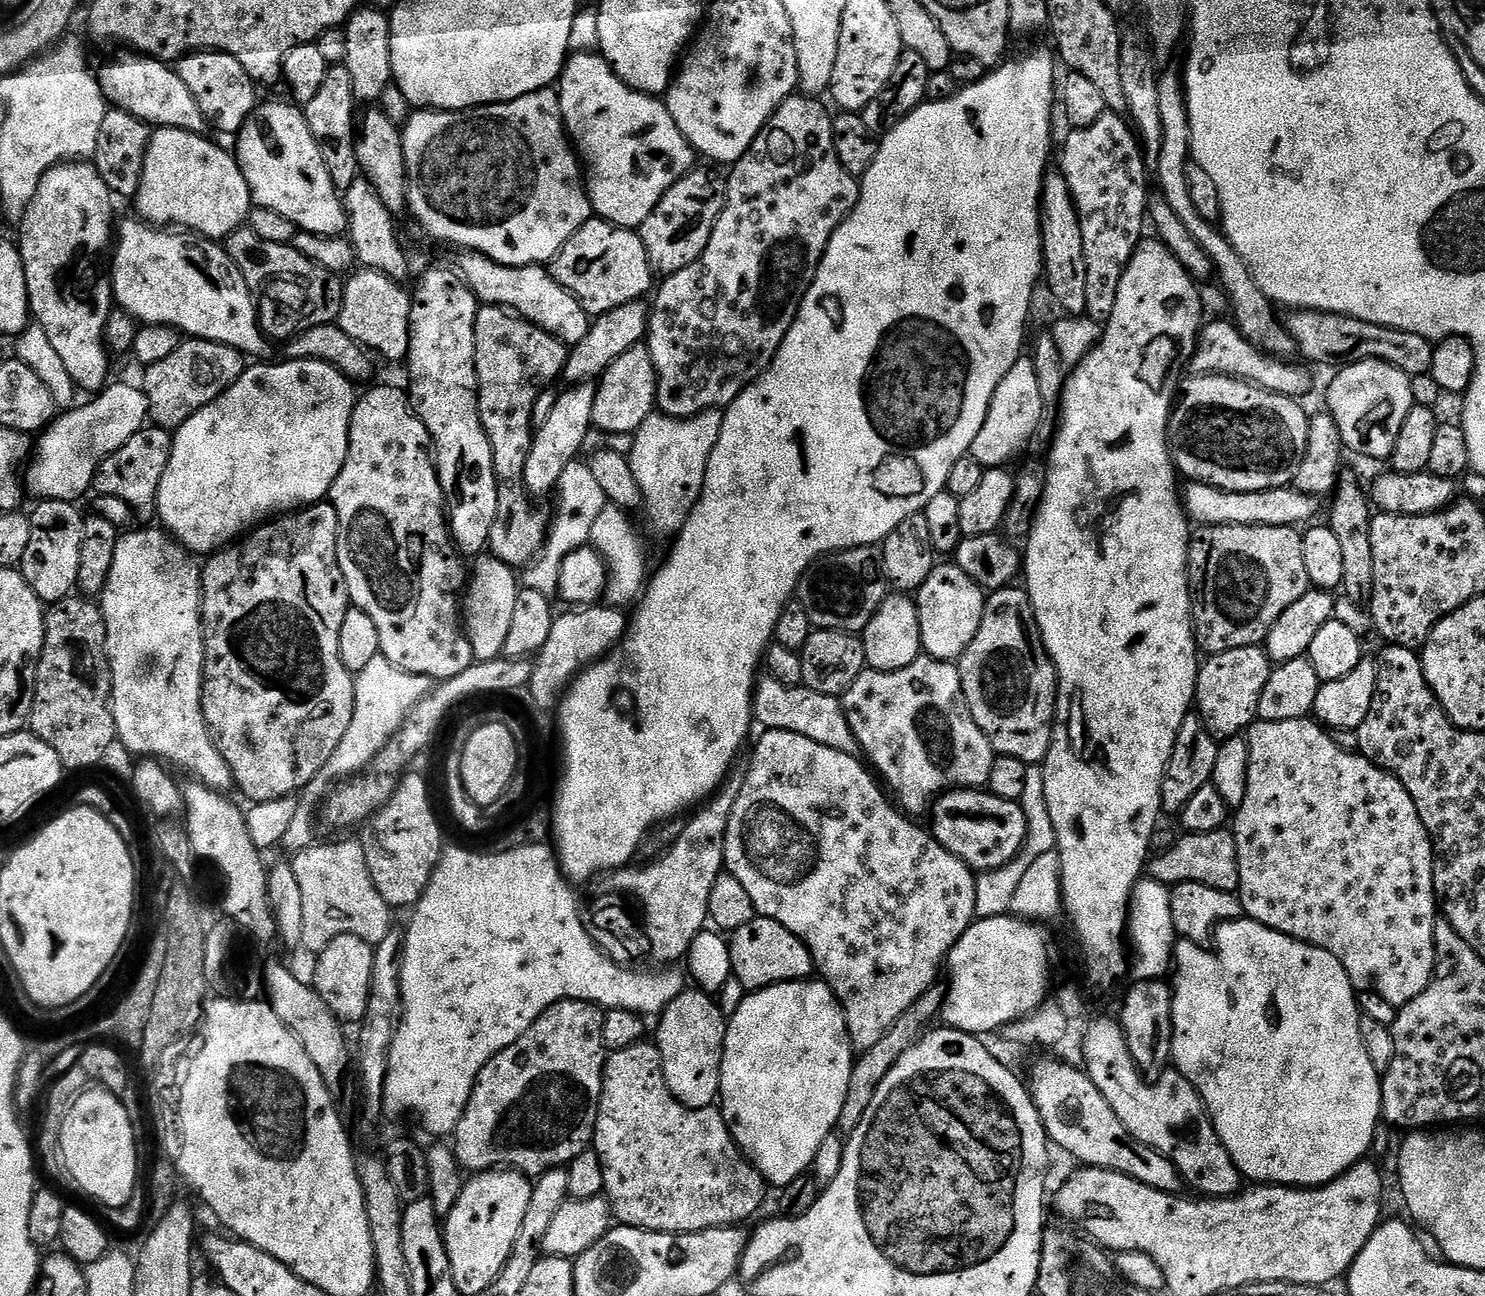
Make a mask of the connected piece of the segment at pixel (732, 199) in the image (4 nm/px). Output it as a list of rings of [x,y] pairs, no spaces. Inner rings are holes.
[[[793,94],[782,101],[778,110],[766,122],[766,126],[758,133],[755,142],[746,150],[744,157],[736,164],[731,165],[727,173],[728,197],[726,206],[714,226],[714,234],[710,234],[710,242],[706,250],[686,270],[678,270],[672,276],[663,277],[664,285],[657,287],[654,292],[656,301],[651,301],[650,315],[648,317],[648,330],[646,343],[650,350],[650,358],[656,367],[656,408],[665,416],[673,416],[684,420],[688,416],[696,416],[700,412],[707,412],[709,408],[721,410],[728,407],[738,398],[738,394],[751,384],[776,356],[776,351],[782,346],[790,326],[804,301],[806,290],[814,282],[816,271],[824,252],[828,248],[830,238],[838,230],[838,226],[848,215],[856,209],[860,200],[860,180],[852,176],[838,162],[834,150],[834,134],[832,133],[832,116],[830,112],[820,105],[819,99],[803,94]]]

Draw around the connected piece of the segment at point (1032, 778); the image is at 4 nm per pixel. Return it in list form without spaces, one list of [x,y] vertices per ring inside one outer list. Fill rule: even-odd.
[[[1029,766],[1026,770],[1026,790],[1019,801],[1022,810],[1026,814],[1028,833],[1024,839],[1022,850],[1006,866],[998,870],[981,872],[976,878],[974,890],[974,906],[979,919],[994,918],[995,916],[1007,916],[1011,910],[1011,902],[1026,870],[1030,869],[1042,854],[1056,851],[1056,835],[1054,834],[1054,822],[1050,822],[1050,806],[1046,806],[1046,786],[1044,785],[1044,770],[1040,766]]]

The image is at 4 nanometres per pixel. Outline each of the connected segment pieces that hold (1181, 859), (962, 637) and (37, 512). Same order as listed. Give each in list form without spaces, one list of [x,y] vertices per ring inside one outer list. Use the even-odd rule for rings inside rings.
[[[1228,830],[1181,835],[1176,844],[1170,846],[1170,850],[1151,857],[1150,876],[1151,879],[1169,886],[1182,882],[1198,882],[1202,886],[1214,886],[1214,890],[1235,893],[1240,886],[1236,837]]]
[[[954,562],[937,563],[936,568],[922,582],[914,594],[920,627],[920,647],[923,655],[933,656],[935,660],[959,661],[960,656],[974,642],[978,626],[982,626],[982,614],[986,599],[985,589],[969,578]]]
[[[40,500],[37,505],[30,512],[30,542],[19,571],[23,572],[24,581],[32,587],[40,601],[55,602],[76,588],[86,516],[76,509],[75,503],[66,500]]]

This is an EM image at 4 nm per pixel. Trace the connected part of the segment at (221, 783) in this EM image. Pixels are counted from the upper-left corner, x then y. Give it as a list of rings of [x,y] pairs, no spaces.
[[[140,526],[137,532],[125,531],[117,539],[114,550],[114,566],[110,566],[110,578],[106,578],[104,591],[98,597],[99,606],[104,612],[106,634],[108,635],[108,665],[112,675],[111,705],[112,717],[116,723],[116,739],[121,745],[124,743],[125,750],[133,752],[136,758],[155,758],[161,762],[167,762],[173,769],[181,768],[182,771],[189,772],[192,775],[189,777],[195,778],[207,788],[228,790],[228,787],[231,789],[234,784],[232,771],[230,766],[226,766],[222,754],[218,754],[202,714],[202,690],[204,689],[204,626],[200,622],[200,573],[202,568],[197,557],[189,552],[183,544],[173,539],[167,531],[161,530],[159,527],[156,527],[157,529],[148,527],[152,526]]]

